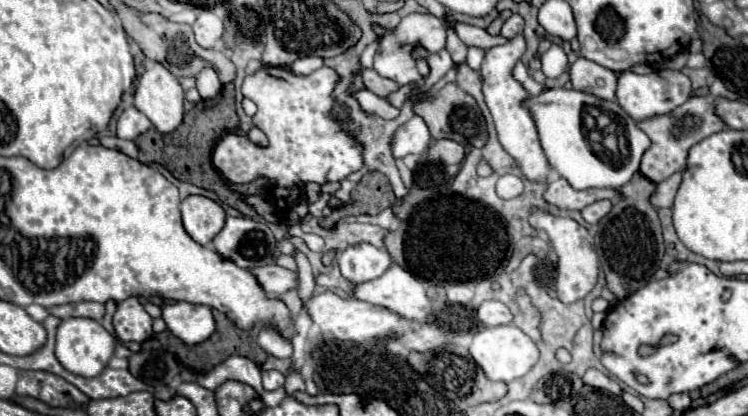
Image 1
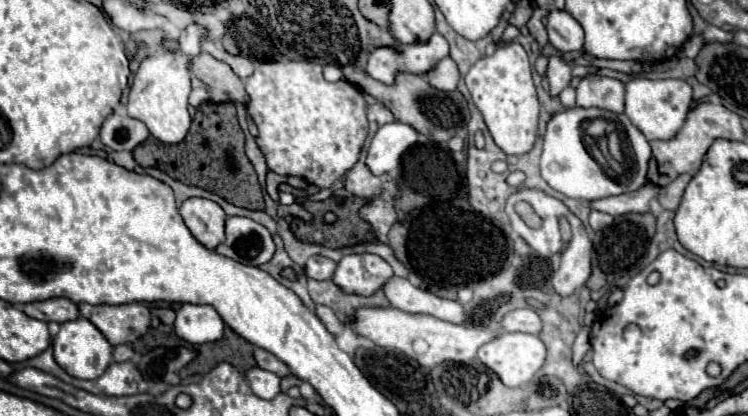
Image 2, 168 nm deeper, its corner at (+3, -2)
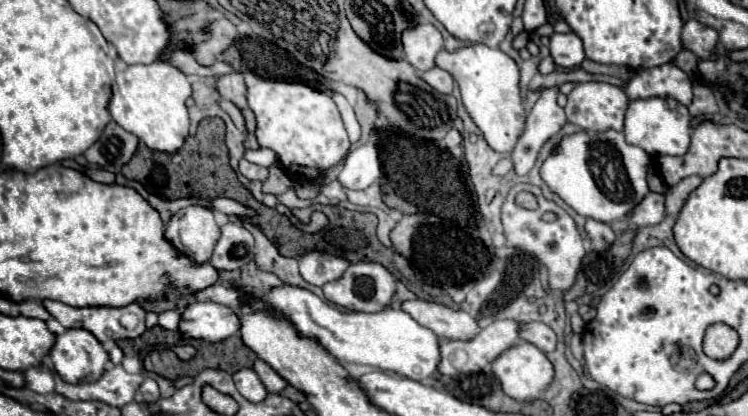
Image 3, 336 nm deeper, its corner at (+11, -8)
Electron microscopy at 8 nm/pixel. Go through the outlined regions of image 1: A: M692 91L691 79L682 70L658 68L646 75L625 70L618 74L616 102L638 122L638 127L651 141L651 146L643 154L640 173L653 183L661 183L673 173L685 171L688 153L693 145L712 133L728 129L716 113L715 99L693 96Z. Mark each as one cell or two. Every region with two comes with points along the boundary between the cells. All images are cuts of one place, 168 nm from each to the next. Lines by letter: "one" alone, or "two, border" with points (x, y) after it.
A: two, border (692, 96), (670, 112), (638, 122)

